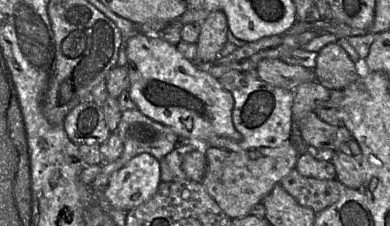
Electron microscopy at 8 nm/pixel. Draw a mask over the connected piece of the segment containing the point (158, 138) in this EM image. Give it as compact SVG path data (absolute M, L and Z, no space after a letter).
M137 108L122 113L122 117L114 133L116 133L122 140L124 150L118 160L102 165L101 172L90 184L90 186L95 190L103 190L103 188L105 188L109 183L110 178L133 157L139 154L148 153L158 160L162 159L177 146L179 138L171 128L150 119Z

